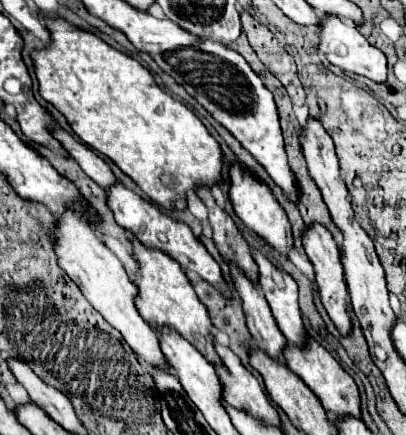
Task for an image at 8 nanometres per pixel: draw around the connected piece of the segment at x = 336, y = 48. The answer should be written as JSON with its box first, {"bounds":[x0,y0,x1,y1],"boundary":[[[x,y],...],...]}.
{"bounds":[320,17,386,83],"boundary":[[[324,17],[322,19],[324,27],[320,27],[320,51],[326,55],[326,59],[340,67],[346,73],[356,73],[362,77],[368,77],[374,83],[386,83],[386,55],[372,47],[366,37],[348,21],[334,19],[334,17]]]}

